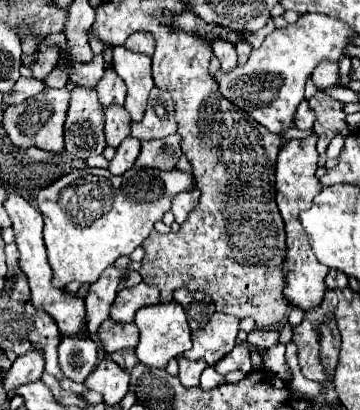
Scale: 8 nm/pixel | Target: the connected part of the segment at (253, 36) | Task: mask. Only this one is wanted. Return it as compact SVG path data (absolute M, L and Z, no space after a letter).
M270 18L267 24L259 31L257 32L244 31L243 34L244 34L245 40L251 44L253 49L258 49L261 46L263 39L268 34L273 32L275 29L276 29L275 24L272 18Z

